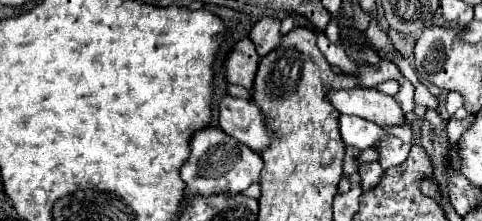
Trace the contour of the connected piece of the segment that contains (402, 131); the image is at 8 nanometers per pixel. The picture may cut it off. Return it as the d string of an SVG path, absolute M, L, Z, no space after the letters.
M392 126L392 128L386 128L386 132L398 136L398 138L400 138L402 142L406 142L406 144L412 144L412 142L414 142L414 138L412 138L412 130L410 130L408 126Z

